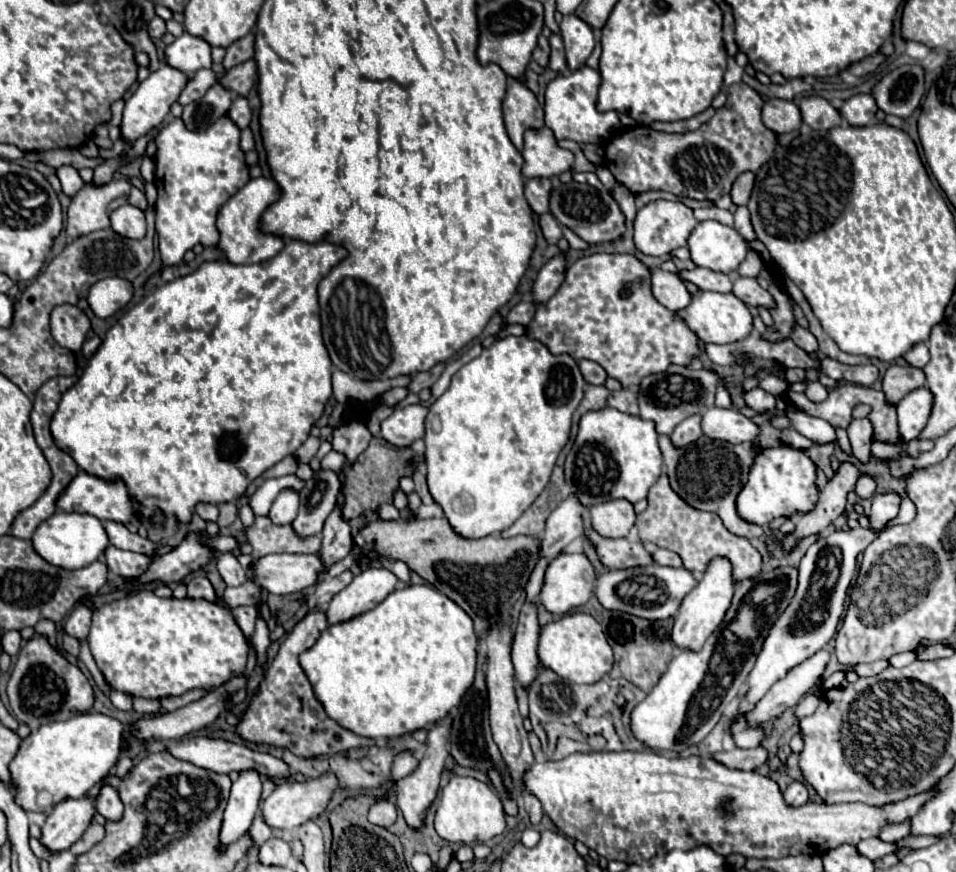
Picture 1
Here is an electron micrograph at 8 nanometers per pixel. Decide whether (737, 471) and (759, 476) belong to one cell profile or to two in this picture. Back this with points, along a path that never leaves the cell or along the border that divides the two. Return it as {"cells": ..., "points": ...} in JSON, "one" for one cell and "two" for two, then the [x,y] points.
{"cells":"two","points":[[759,451],[754,459],[752,470],[749,472],[748,482],[743,490],[741,490],[736,505],[741,518],[744,518],[747,522],[767,528]]}

